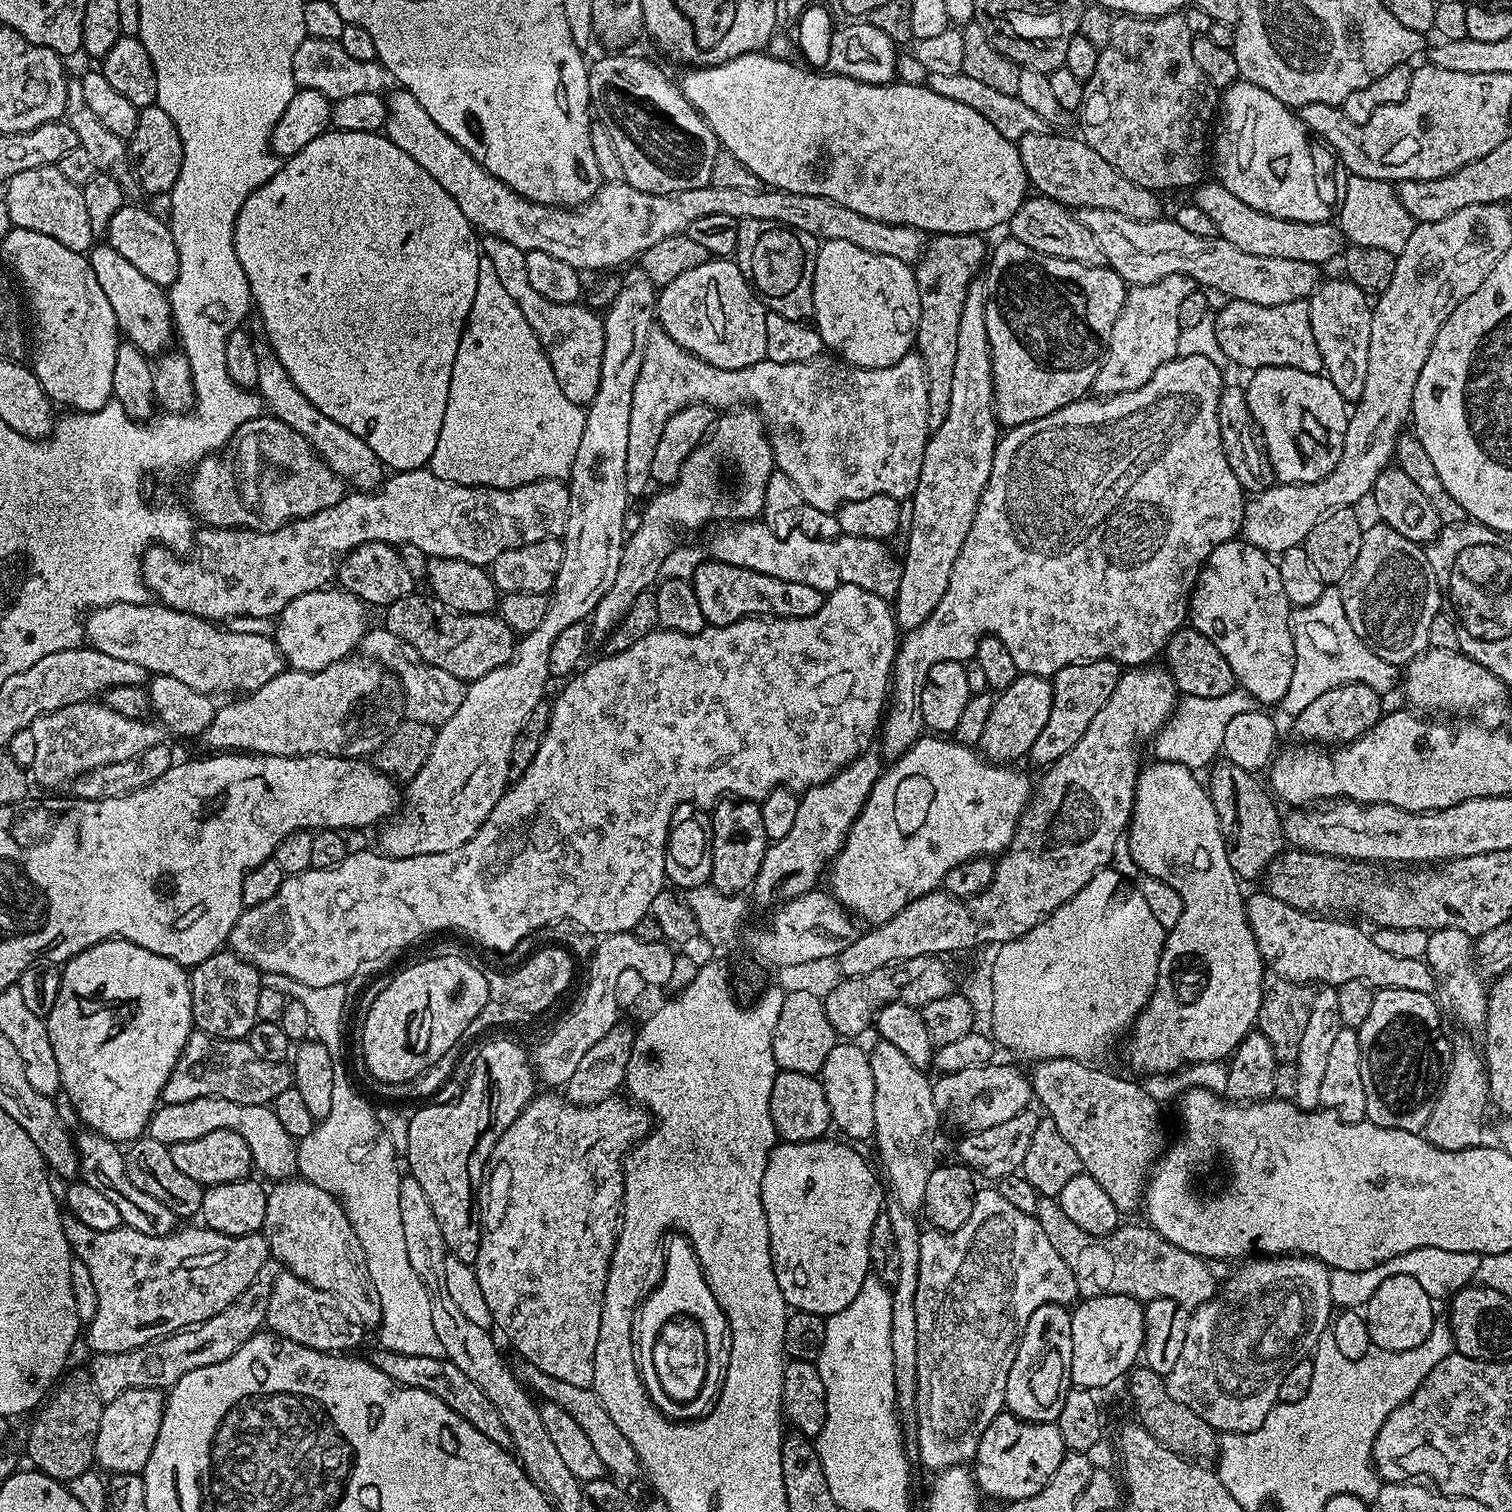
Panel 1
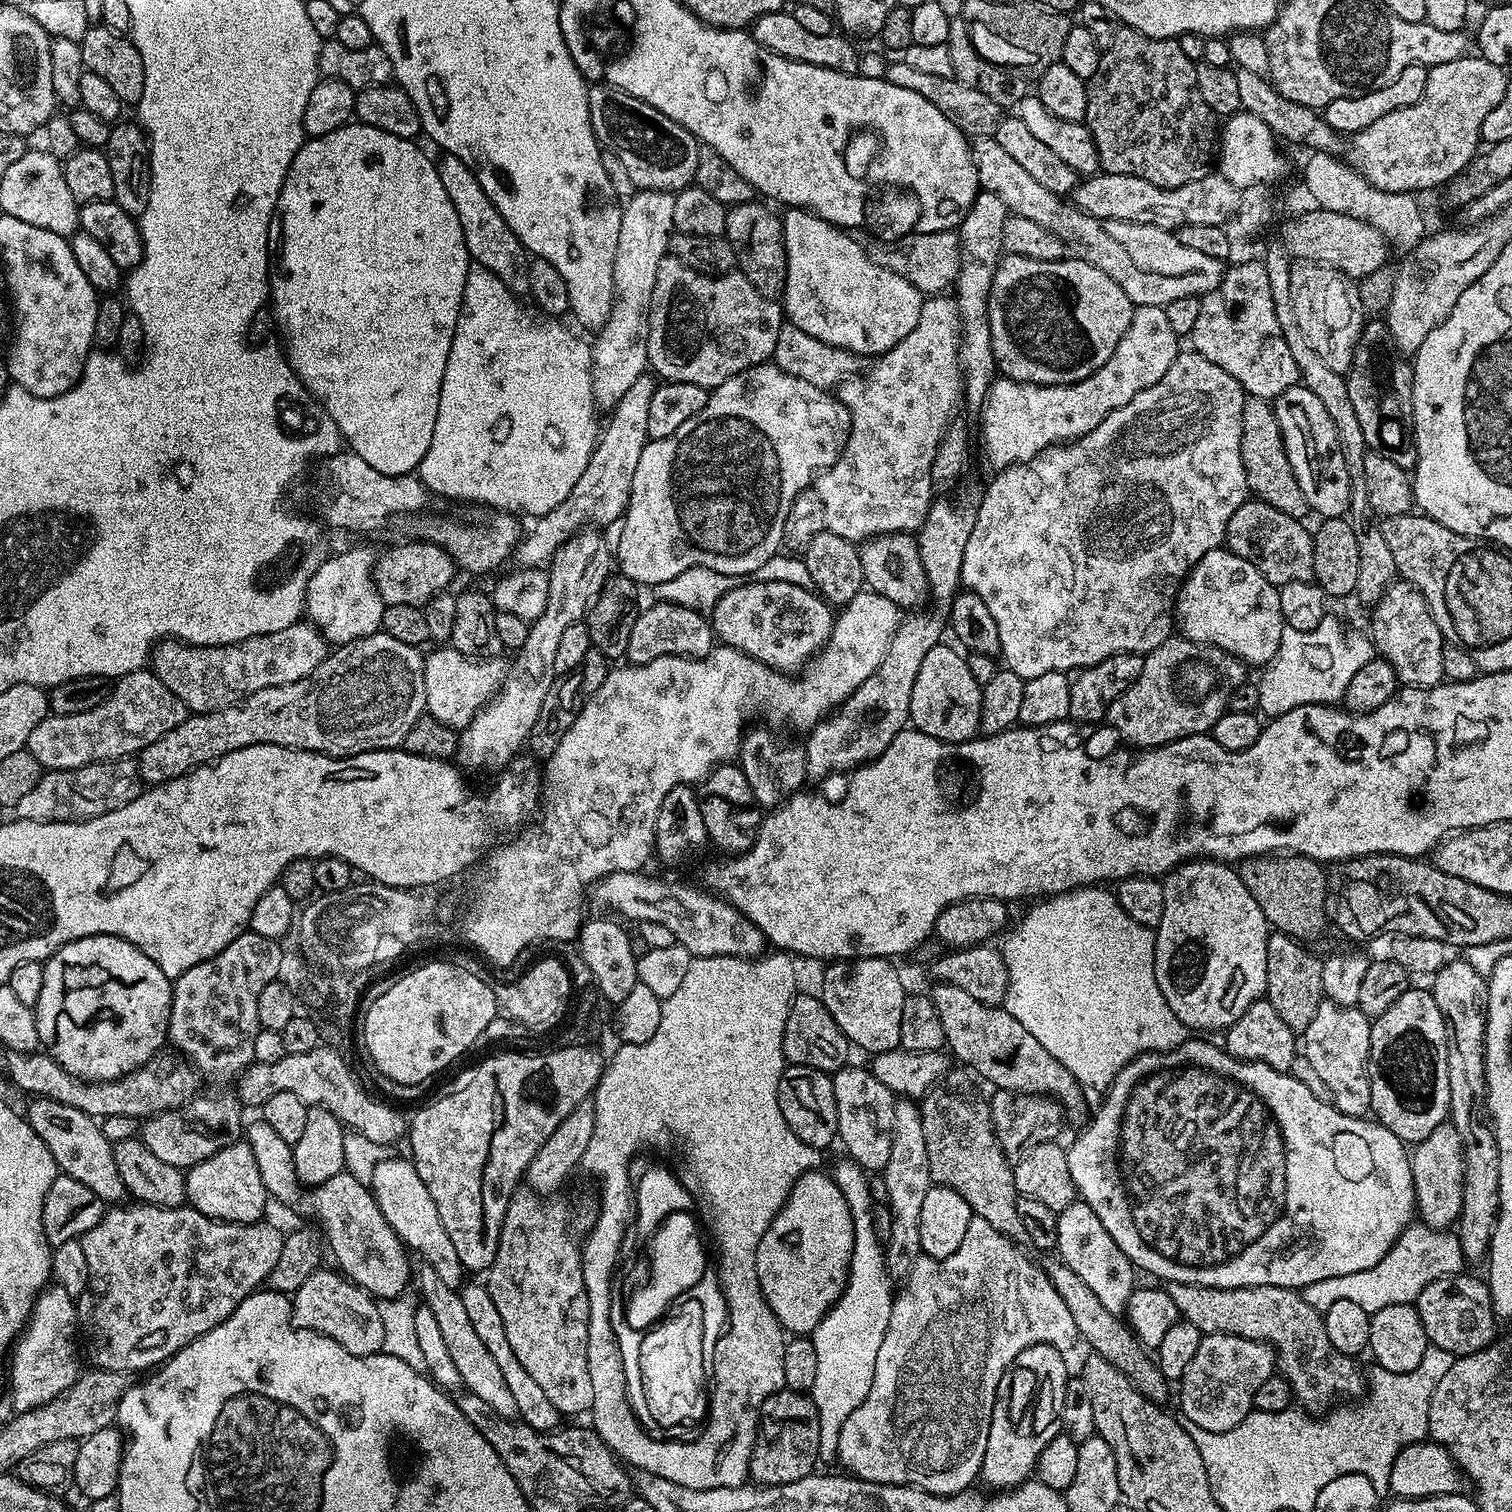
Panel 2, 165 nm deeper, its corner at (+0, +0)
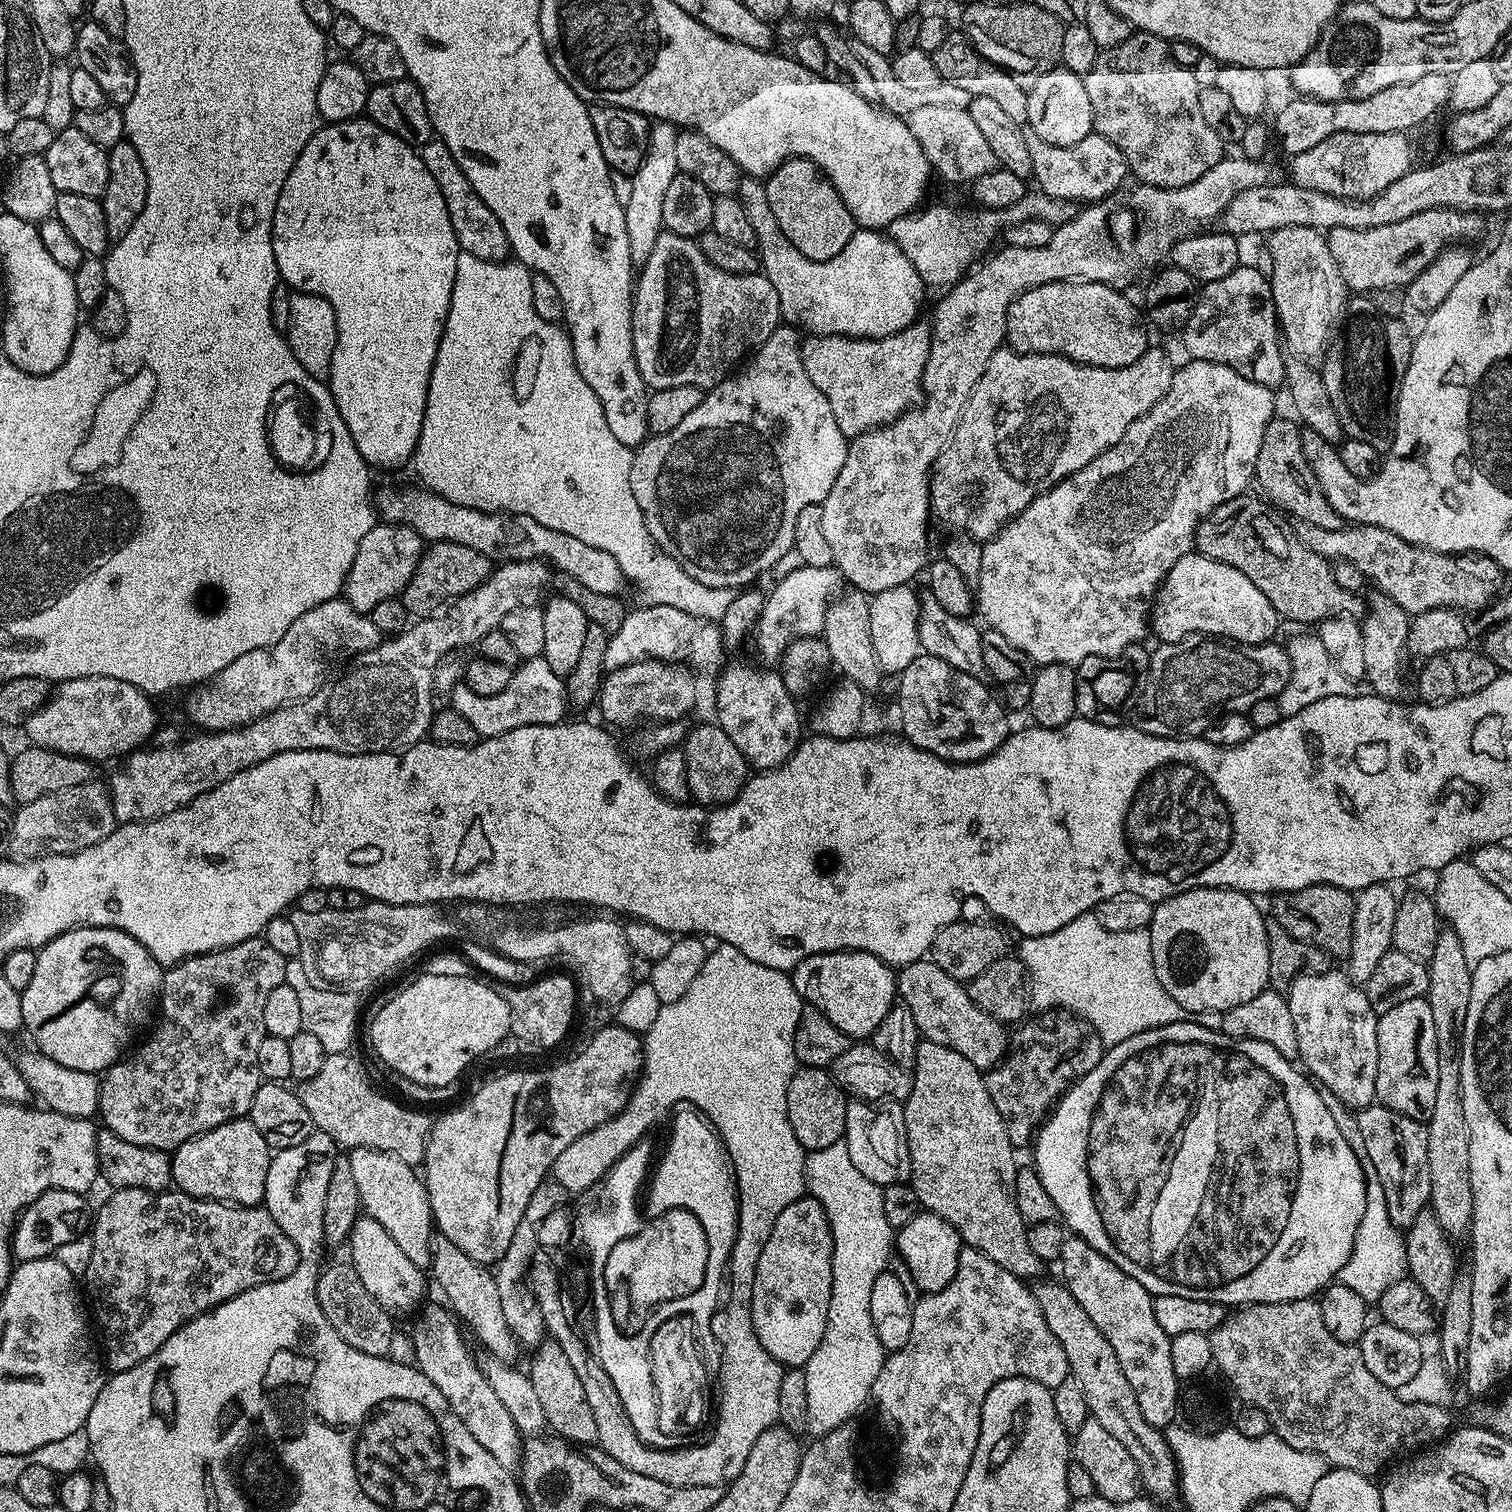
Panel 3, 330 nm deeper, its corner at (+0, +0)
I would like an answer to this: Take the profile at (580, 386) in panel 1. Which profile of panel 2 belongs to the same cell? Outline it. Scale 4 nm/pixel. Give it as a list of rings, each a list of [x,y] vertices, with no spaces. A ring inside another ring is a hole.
[[[447,154],[441,157],[436,160],[438,178],[442,178],[442,186],[446,194],[450,194],[454,210],[458,210],[458,222],[462,222],[462,238],[466,238],[469,257],[486,270],[490,270],[490,274],[497,276],[514,295],[527,297],[530,293],[530,253],[524,249],[514,230],[510,230],[506,218],[498,214],[494,202],[486,198],[486,190],[482,190],[482,182],[478,182],[472,168],[466,166],[462,158]]]

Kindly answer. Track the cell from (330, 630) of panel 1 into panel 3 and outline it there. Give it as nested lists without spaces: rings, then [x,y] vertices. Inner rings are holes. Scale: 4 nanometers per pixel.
[[[378,522],[356,547],[348,576],[344,579],[343,599],[354,606],[354,610],[365,614],[372,613],[378,602],[397,599],[410,582],[425,547],[424,539],[412,528],[404,524]]]

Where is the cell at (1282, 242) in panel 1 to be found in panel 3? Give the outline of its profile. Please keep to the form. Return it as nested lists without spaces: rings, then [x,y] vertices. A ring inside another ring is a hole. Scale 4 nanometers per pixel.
[[[1435,208],[1434,210],[1422,210],[1422,214],[1414,214],[1414,218],[1402,218],[1402,222],[1390,222],[1390,226],[1374,226],[1368,230],[1348,230],[1346,226],[1338,226],[1337,228],[1327,229],[1326,235],[1328,238],[1328,245],[1330,246],[1330,254],[1334,254],[1334,262],[1338,266],[1338,270],[1342,274],[1342,278],[1344,279],[1344,284],[1350,289],[1353,293],[1356,292],[1365,292],[1365,294],[1371,294],[1373,292],[1377,292],[1378,290],[1382,290],[1383,288],[1399,288],[1403,289],[1406,285],[1409,284],[1414,278],[1418,278],[1418,274],[1422,274],[1422,270],[1426,270],[1426,266],[1430,266],[1432,262],[1434,262],[1434,258],[1438,258],[1438,254],[1443,252],[1445,248],[1449,246],[1459,245],[1461,242],[1468,242],[1464,240],[1476,240],[1480,235],[1484,232],[1484,220],[1485,217],[1478,212],[1459,212],[1458,210],[1450,210],[1449,208]]]

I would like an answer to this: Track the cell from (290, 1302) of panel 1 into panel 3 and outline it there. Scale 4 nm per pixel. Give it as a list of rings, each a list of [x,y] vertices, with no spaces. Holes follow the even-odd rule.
[[[351,1263],[330,1264],[321,1271],[316,1287],[318,1306],[322,1306],[326,1322],[330,1322],[330,1326],[334,1326],[334,1330],[338,1330],[338,1334],[342,1334],[342,1338],[354,1346],[354,1350],[362,1350],[362,1354],[371,1356],[387,1357],[394,1331],[394,1316],[383,1309],[362,1286]]]

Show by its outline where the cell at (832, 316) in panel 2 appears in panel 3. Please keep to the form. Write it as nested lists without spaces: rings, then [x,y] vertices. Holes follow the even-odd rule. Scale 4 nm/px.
[[[744,178],[740,182],[738,198],[746,210],[746,218],[750,218],[750,226],[754,226],[762,274],[770,282],[770,286],[778,290],[780,315],[789,325],[799,326],[805,333],[817,336],[861,336],[877,340],[898,334],[906,326],[917,323],[916,311],[919,310],[926,291],[924,279],[920,277],[918,270],[914,270],[914,266],[910,266],[910,258],[906,258],[906,254],[902,254],[899,246],[888,239],[883,231],[865,231],[864,244],[859,244],[859,239],[853,238],[840,260],[830,258],[829,261],[814,264],[783,236],[778,222],[771,214],[770,206],[767,205],[766,192],[765,185],[759,179]]]

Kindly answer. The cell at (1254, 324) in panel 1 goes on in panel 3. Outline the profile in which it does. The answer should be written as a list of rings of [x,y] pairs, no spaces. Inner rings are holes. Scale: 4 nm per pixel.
[[[1239,267],[1226,274],[1226,278],[1218,278],[1218,282],[1203,285],[1196,298],[1194,314],[1190,314],[1188,325],[1182,329],[1183,336],[1184,348],[1193,360],[1225,364],[1238,374],[1250,378],[1250,382],[1258,382],[1273,390],[1279,389],[1285,383],[1282,333],[1276,319],[1272,286],[1269,277],[1263,272]]]

